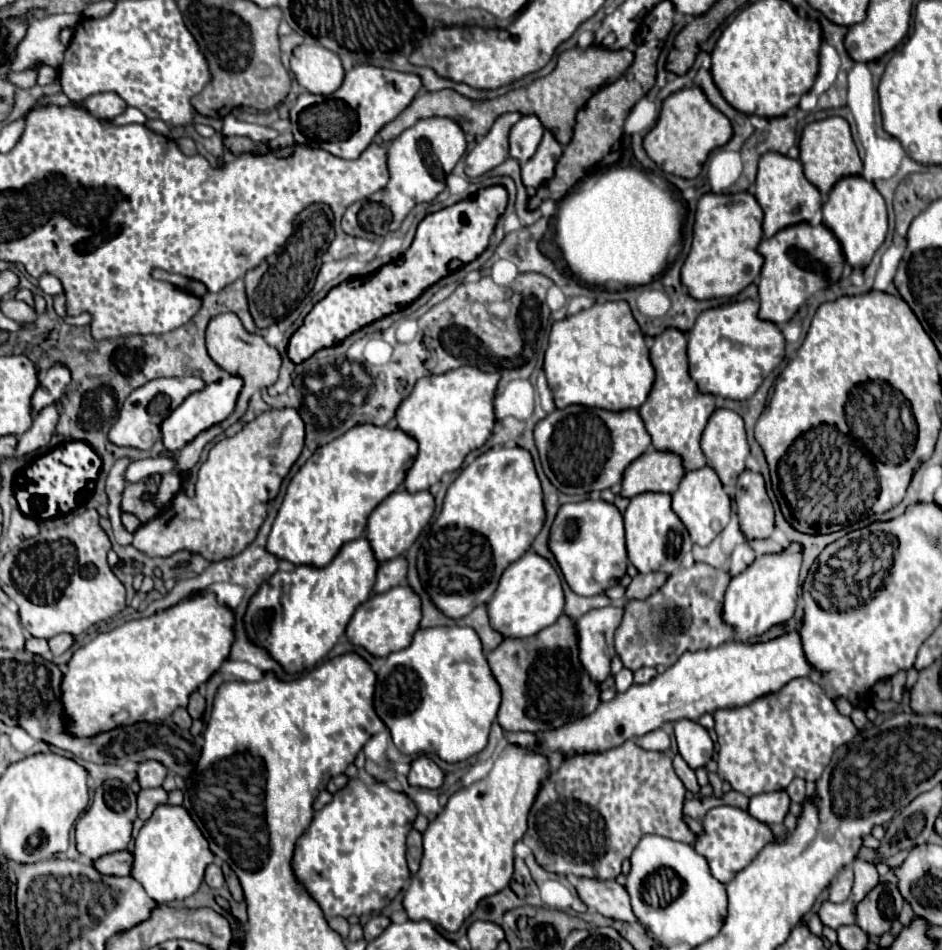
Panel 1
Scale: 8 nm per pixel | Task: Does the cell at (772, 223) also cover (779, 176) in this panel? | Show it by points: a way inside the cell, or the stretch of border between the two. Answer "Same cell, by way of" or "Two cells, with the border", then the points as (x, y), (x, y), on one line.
Same cell, by way of (776, 200)

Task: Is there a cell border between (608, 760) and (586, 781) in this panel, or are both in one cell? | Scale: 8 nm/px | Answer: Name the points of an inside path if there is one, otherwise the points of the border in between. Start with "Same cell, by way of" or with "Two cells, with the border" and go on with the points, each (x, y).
Same cell, by way of (587, 782)

